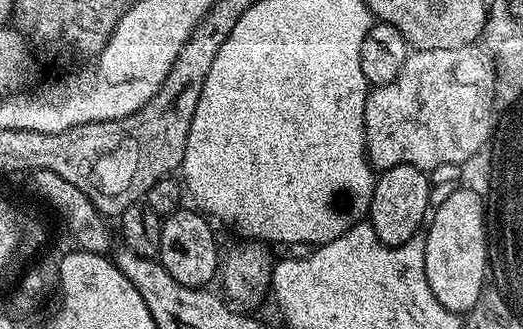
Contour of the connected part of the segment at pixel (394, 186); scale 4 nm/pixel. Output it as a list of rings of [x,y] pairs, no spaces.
[[[396,165],[376,178],[367,221],[385,245],[402,245],[422,232],[431,213],[429,177],[426,170],[414,165]]]

